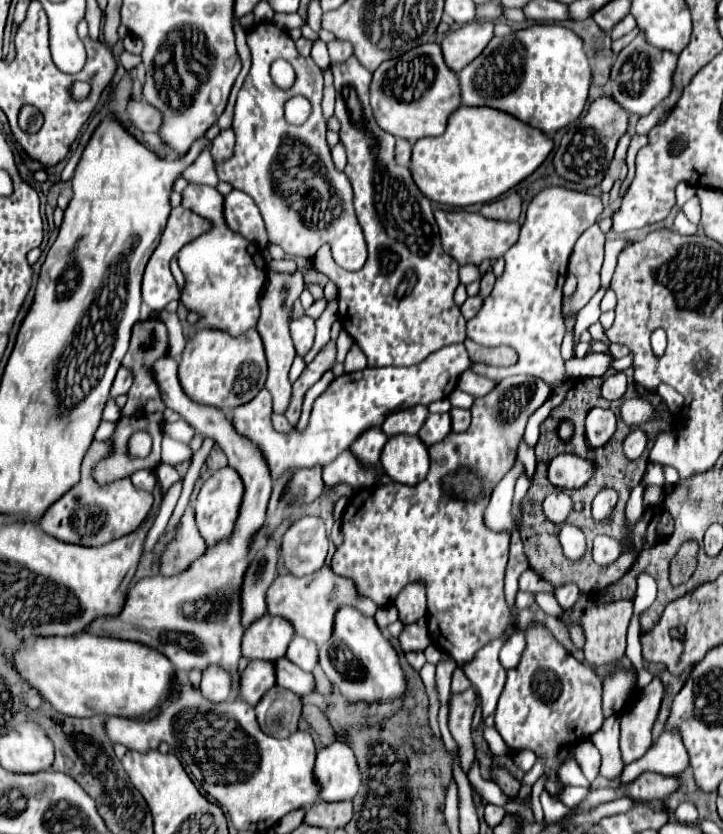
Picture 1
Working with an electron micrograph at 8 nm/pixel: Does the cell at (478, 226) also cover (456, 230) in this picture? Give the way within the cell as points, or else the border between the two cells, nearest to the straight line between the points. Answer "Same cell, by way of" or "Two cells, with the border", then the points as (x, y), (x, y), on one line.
Same cell, by way of (467, 230)

